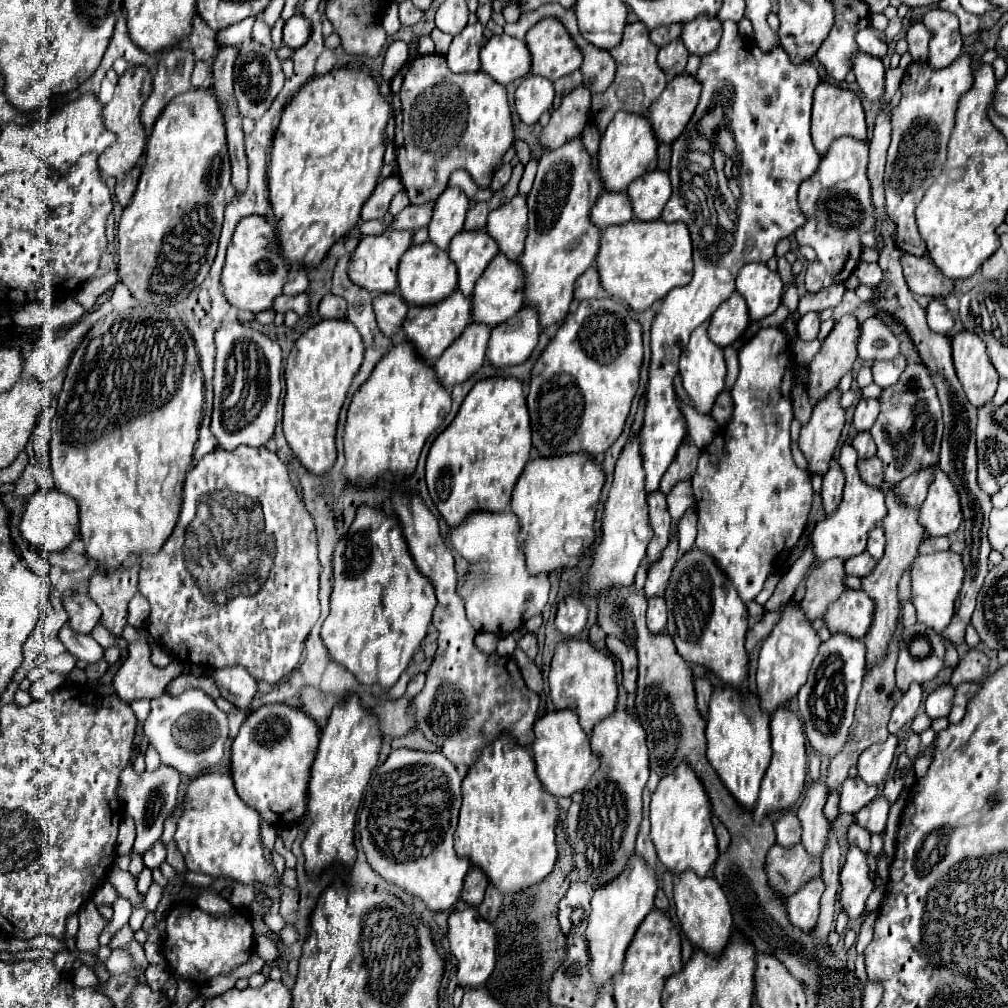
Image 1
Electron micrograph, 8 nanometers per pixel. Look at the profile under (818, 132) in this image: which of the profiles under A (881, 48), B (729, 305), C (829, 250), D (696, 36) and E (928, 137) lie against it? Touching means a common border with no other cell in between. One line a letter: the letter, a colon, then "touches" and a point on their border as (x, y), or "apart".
A: apart
B: apart
C: touches (840, 138)
D: apart
E: apart

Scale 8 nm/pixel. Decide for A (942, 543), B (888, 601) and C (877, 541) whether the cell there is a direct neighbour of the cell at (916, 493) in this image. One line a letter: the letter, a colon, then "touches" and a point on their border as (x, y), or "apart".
A: apart
B: touches (901, 501)
C: apart

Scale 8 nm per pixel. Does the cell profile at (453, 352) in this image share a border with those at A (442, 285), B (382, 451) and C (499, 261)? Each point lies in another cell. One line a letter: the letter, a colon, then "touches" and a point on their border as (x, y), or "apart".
A: apart
B: touches (439, 378)
C: touches (481, 324)

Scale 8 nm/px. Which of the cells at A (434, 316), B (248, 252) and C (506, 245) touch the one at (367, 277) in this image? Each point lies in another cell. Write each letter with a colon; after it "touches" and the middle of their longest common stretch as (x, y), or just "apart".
A: apart
B: apart
C: apart

